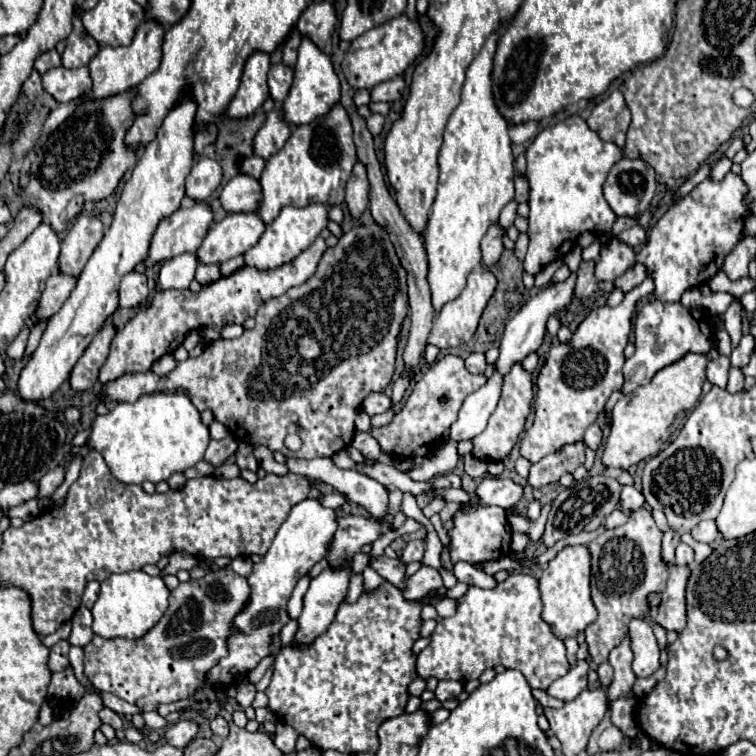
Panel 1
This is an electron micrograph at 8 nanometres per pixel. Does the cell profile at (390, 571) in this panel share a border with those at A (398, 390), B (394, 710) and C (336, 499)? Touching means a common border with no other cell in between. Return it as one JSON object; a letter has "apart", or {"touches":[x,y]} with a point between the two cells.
{"A":"apart","B":{"touches":[393,584]},"C":"apart"}

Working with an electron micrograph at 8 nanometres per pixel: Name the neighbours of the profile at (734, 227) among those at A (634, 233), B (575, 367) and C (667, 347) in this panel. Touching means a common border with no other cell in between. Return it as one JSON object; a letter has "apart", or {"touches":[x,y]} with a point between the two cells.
{"A":{"touches":[632,246]},"B":{"touches":[653,283]},"C":{"touches":[665,300]}}

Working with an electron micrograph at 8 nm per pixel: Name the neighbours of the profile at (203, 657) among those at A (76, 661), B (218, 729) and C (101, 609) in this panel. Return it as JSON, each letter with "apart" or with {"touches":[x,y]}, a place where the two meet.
{"A":{"touches":[83,666]},"B":"apart","C":{"touches":[145,633]}}

